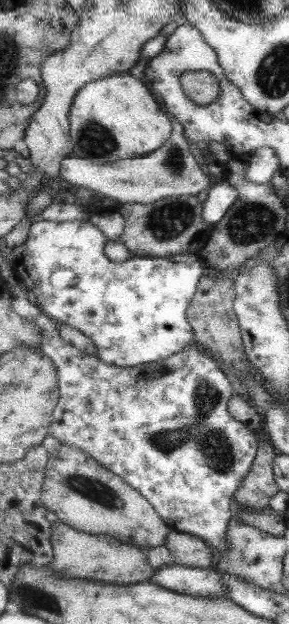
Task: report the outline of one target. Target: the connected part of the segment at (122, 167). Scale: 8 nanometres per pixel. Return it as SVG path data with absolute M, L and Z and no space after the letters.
M174 115L172 127L174 131L167 144L156 152L100 165L72 155L63 161L59 178L76 187L90 189L104 196L107 202L116 201L120 206L129 203L150 205L164 198L197 196L203 191L209 191L215 183L192 153L189 141L185 138L184 126L174 119Z

